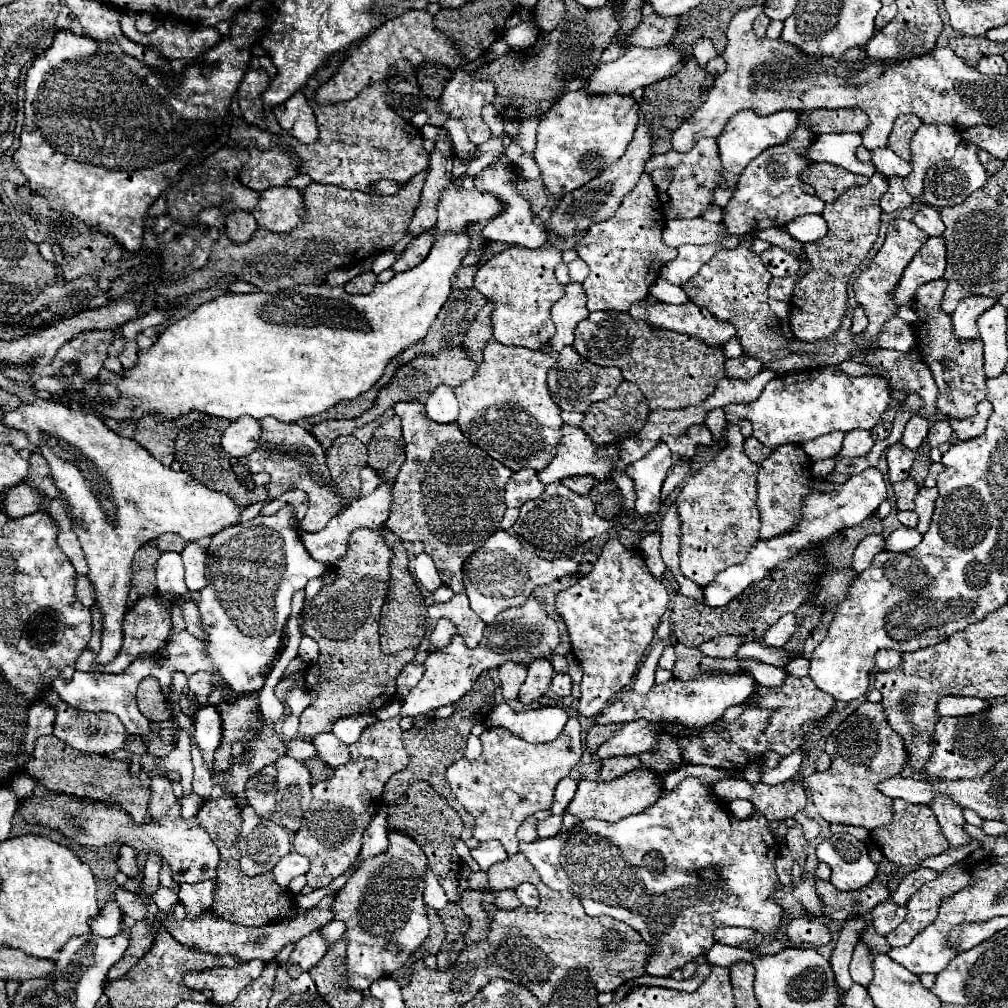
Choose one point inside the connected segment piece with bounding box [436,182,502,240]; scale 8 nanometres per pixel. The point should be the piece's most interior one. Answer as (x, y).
(458, 206)

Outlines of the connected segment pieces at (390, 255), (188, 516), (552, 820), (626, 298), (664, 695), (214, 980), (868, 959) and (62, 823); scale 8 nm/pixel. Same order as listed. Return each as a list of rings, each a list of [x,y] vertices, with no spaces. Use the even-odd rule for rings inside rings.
[[[384,250],[384,252],[380,252],[380,254],[372,260],[372,272],[378,275],[382,270],[390,268],[390,266],[398,260],[400,254],[402,254],[402,252],[392,252],[392,250]]]
[[[50,376],[50,384],[36,384],[36,390],[52,392],[52,400],[34,400],[30,404],[20,404],[14,412],[4,412],[4,424],[8,428],[16,428],[26,432],[28,440],[38,446],[40,454],[48,460],[52,468],[52,476],[56,478],[56,486],[60,492],[68,498],[68,514],[76,522],[84,522],[86,530],[82,530],[78,524],[74,524],[74,532],[80,538],[80,546],[84,550],[84,556],[90,566],[90,582],[94,586],[94,604],[102,612],[102,648],[94,660],[96,666],[110,664],[120,648],[122,648],[122,624],[124,614],[128,610],[128,592],[132,582],[132,558],[134,552],[144,546],[146,542],[154,540],[156,536],[162,536],[166,532],[180,534],[186,542],[196,542],[202,536],[214,536],[216,532],[232,526],[238,522],[242,508],[224,492],[214,492],[196,482],[186,472],[174,472],[172,468],[164,466],[160,460],[156,460],[146,448],[142,448],[136,440],[120,438],[114,434],[102,420],[98,420],[94,414],[74,412],[68,406],[62,404],[62,396],[66,394],[66,384],[62,380],[56,380]]]
[[[548,816],[546,820],[538,822],[538,836],[540,838],[552,838],[560,832],[560,824],[562,824],[562,816]]]
[[[642,174],[638,184],[624,196],[620,208],[612,218],[592,224],[586,234],[578,240],[576,252],[590,268],[584,280],[584,290],[588,294],[588,310],[616,310],[628,312],[630,304],[644,300],[648,296],[648,286],[656,282],[660,268],[676,259],[678,252],[662,242],[664,212],[658,200],[656,186],[648,174]]]
[[[738,672],[738,674],[698,674],[696,678],[682,682],[678,678],[672,678],[664,684],[654,684],[650,694],[638,694],[632,688],[626,688],[618,694],[618,698],[606,706],[598,716],[598,724],[612,724],[612,722],[632,722],[638,718],[646,720],[660,720],[660,722],[676,722],[688,728],[702,728],[706,724],[712,724],[722,716],[722,712],[734,704],[746,702],[756,688],[756,680],[750,672]]]
[[[262,960],[242,962],[238,968],[212,968],[206,972],[190,972],[184,982],[192,990],[210,990],[212,1002],[232,1004],[238,994],[260,976],[264,968]]]
[[[858,944],[854,950],[854,958],[850,962],[850,976],[856,984],[868,986],[872,980],[872,956],[868,954],[866,944]]]
[[[26,796],[20,800],[18,806],[20,818],[30,824],[44,824],[52,830],[62,832],[64,836],[72,838],[74,842],[82,846],[106,846],[106,844],[128,844],[140,854],[156,854],[164,862],[170,864],[172,880],[176,884],[192,884],[192,882],[204,882],[216,878],[216,866],[220,862],[220,852],[210,840],[208,832],[200,826],[200,822],[194,818],[184,820],[178,802],[172,804],[172,808],[166,812],[160,820],[150,820],[146,824],[136,824],[130,814],[126,814],[120,808],[104,806],[104,804],[88,804],[82,800],[74,800],[68,796]]]

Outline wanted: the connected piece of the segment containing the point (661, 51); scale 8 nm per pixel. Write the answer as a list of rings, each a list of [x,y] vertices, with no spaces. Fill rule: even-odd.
[[[628,48],[618,60],[598,64],[596,70],[586,78],[586,86],[582,88],[588,96],[612,96],[612,94],[632,94],[636,88],[646,88],[658,80],[670,78],[676,70],[682,68],[682,56],[670,48]]]

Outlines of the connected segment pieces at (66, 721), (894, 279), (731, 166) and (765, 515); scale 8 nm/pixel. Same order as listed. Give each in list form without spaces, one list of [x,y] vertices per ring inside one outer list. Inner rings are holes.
[[[54,690],[44,692],[42,700],[46,700],[48,704],[52,704],[56,708],[56,720],[54,720],[54,736],[60,740],[66,740],[68,744],[72,744],[76,750],[80,752],[98,752],[98,754],[112,754],[120,748],[124,748],[124,742],[128,738],[124,726],[120,724],[120,720],[108,712],[84,712],[84,710],[76,710],[68,704],[64,704]],[[92,728],[96,728],[96,732],[90,732]]]
[[[895,219],[890,223],[888,228],[884,246],[880,248],[880,252],[874,256],[872,264],[856,278],[854,282],[854,294],[856,294],[856,300],[858,304],[864,308],[864,314],[868,316],[870,324],[866,328],[866,332],[862,334],[864,340],[868,344],[874,344],[876,336],[880,334],[884,322],[892,316],[896,316],[896,306],[892,304],[892,298],[890,298],[890,292],[892,288],[896,288],[906,264],[914,258],[914,254],[920,250],[920,246],[928,240],[926,232],[920,230],[913,221],[905,219]]]
[[[782,110],[782,112],[776,112],[772,116],[762,116],[762,118],[756,116],[754,112],[732,116],[728,120],[728,124],[724,126],[724,132],[716,138],[718,152],[720,152],[720,162],[722,162],[722,182],[716,184],[716,188],[712,192],[714,194],[712,202],[718,204],[718,206],[726,206],[728,200],[730,200],[730,192],[734,190],[734,186],[736,186],[740,174],[744,172],[744,168],[748,166],[748,162],[754,160],[766,148],[784,144],[792,136],[797,124],[798,114],[794,110]]]
[[[784,444],[774,450],[774,454],[760,464],[758,476],[758,508],[762,514],[760,538],[772,538],[788,532],[800,520],[800,504],[806,494],[810,494],[812,482],[812,460],[806,456],[800,444]]]

